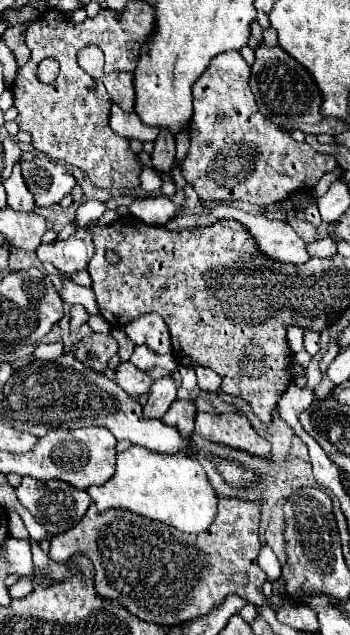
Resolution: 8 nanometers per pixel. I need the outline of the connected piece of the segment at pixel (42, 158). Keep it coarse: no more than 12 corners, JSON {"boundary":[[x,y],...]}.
{"boundary":[[45,154],[19,166],[39,208],[59,204],[75,176]]}

